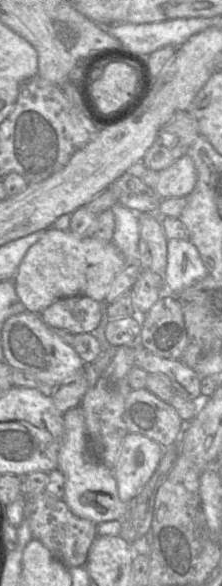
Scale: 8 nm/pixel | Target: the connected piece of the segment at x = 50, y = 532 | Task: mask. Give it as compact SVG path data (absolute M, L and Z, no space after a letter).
M43 492L32 499L30 529L33 539L40 541L67 568L84 566L88 551L97 537L97 524L74 515L63 499Z

